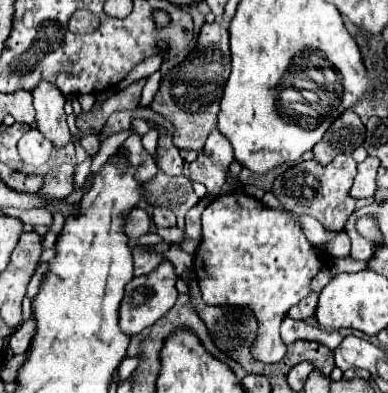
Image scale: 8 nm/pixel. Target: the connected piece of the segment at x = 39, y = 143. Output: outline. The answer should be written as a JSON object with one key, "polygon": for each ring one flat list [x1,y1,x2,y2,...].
{"polygon":[[31,127,19,141,19,155,21,155,25,165,47,163,47,159,51,155,51,149,53,149,53,145,49,143,49,139,45,139,41,135,41,131,37,131,35,127]]}

